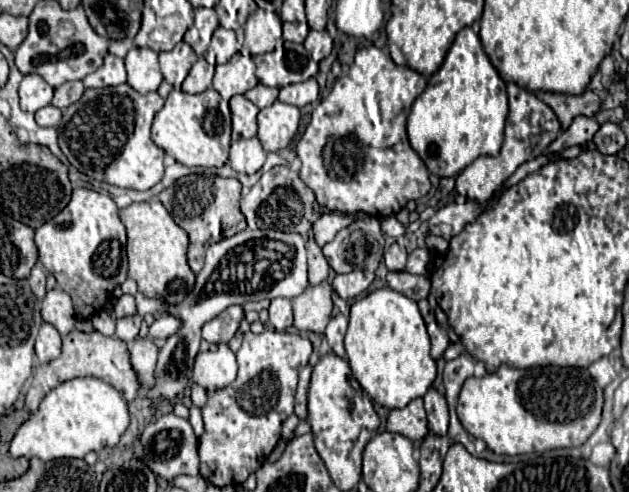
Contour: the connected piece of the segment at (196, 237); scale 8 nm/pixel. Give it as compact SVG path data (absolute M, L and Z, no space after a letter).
M188 174L160 194L160 202L172 214L174 222L190 236L188 264L194 274L202 270L206 246L246 230L246 218L242 218L242 212L238 208L240 188L242 184L234 178L220 178L214 174Z

